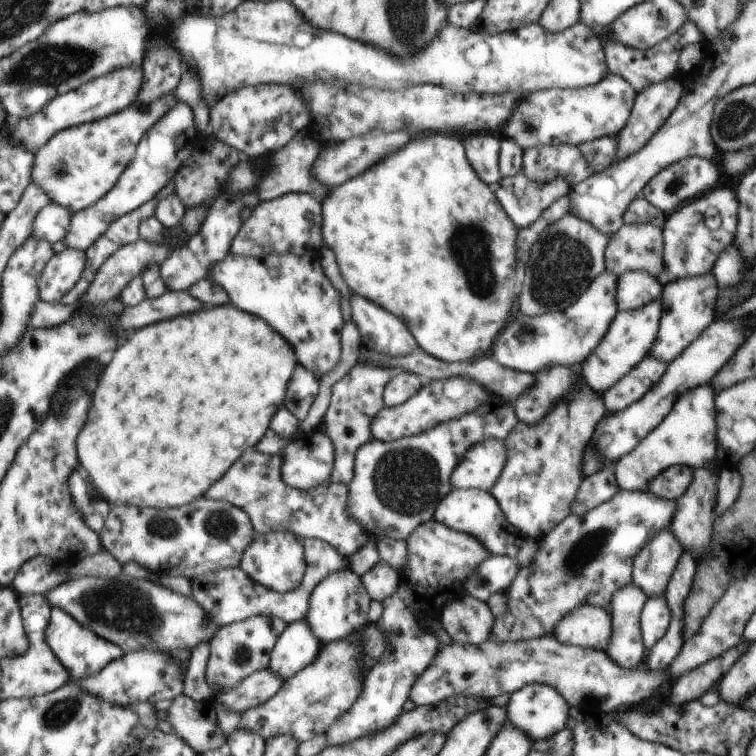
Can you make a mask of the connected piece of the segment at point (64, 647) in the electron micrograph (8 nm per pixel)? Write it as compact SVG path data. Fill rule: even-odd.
M58 607L51 608L51 622L46 635L48 646L55 652L56 658L64 665L72 679L98 674L107 664L124 656L119 645L92 632L91 628L80 624L68 611Z

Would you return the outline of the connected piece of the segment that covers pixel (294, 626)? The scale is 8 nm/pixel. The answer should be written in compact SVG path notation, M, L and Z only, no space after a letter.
M306 619L287 623L271 652L268 669L288 680L308 666L321 648L321 642Z

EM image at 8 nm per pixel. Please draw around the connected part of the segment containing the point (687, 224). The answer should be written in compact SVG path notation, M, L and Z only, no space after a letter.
M718 186L667 215L662 226L666 272L674 279L681 279L703 275L712 270L720 253L733 244L738 226L738 211L736 194L726 186Z

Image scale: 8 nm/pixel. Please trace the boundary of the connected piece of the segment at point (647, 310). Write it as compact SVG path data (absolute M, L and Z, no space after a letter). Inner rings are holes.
M661 298L642 308L616 313L596 350L582 364L582 374L596 392L606 392L608 388L612 388L622 376L626 376L632 368L650 354L651 346L656 340L661 314Z

